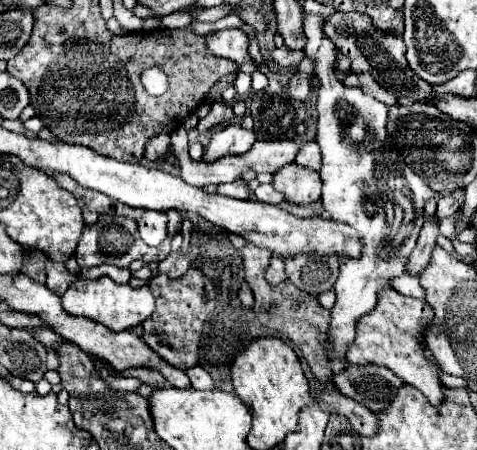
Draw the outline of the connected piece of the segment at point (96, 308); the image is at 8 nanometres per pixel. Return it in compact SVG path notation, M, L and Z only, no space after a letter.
M109 277L75 279L73 285L69 285L65 295L61 297L61 303L69 315L81 315L81 317L93 319L113 331L125 331L125 329L133 329L141 325L155 309L155 297L151 295L149 287L133 289L131 285L115 283Z

